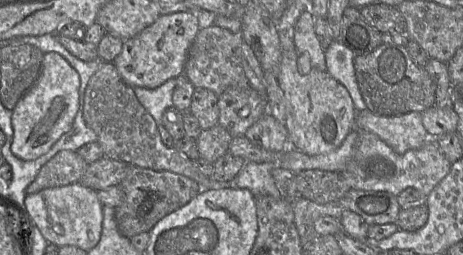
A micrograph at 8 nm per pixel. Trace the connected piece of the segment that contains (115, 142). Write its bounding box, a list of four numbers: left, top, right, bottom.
[83,62,213,189]

